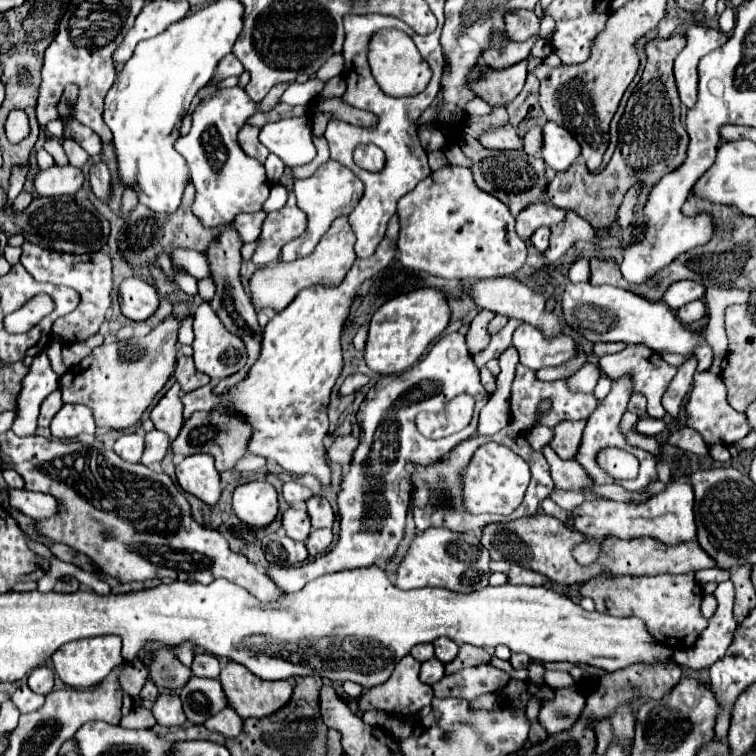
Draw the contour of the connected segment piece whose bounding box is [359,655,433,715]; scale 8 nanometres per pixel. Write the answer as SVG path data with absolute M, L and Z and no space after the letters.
M411 655L401 659L389 679L389 685L367 689L361 695L359 709L383 709L387 713L413 715L433 699L433 689L419 679L421 663Z

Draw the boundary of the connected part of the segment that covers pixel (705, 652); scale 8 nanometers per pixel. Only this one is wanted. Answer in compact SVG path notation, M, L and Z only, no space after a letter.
M731 581L719 583L717 611L708 620L707 629L699 635L697 643L689 651L683 649L673 653L673 659L679 665L687 665L691 669L707 669L719 659L723 659L727 647L733 641L733 631L737 627L737 621L733 619L733 601L735 601L733 583Z

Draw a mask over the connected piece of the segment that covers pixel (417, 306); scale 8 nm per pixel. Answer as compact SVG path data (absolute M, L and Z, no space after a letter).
M415 289L389 299L373 313L369 321L369 335L363 349L367 367L377 375L395 375L409 369L445 331L449 319L449 303L437 289Z

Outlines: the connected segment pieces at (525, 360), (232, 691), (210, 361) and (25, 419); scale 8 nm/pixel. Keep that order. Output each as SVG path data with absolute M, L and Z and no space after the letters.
M521 325L513 335L513 345L519 351L519 361L529 369L557 367L575 355L575 341L569 335L547 339L537 327Z
M229 661L223 667L219 681L223 685L223 691L227 695L229 705L243 719L247 719L247 717L267 717L267 715L273 715L279 709L283 709L289 703L291 695L293 695L293 685L289 681L263 681L263 679L255 677L251 671L247 671L247 667L243 667L243 665L235 663L235 661Z
M205 301L199 305L199 309L193 315L193 331L195 331L195 341L193 341L193 359L195 359L195 367L201 373L207 373L213 381L221 381L237 371L241 371L247 363L247 349L243 345L243 341L233 335L231 331L227 331L223 327L223 323L219 321L219 317L215 315L215 311L211 309L211 305Z
M39 353L33 359L27 375L23 377L23 389L19 391L15 409L17 415L13 421L15 435L35 435L41 401L57 387L59 387L59 375L51 369L49 357L45 353Z

